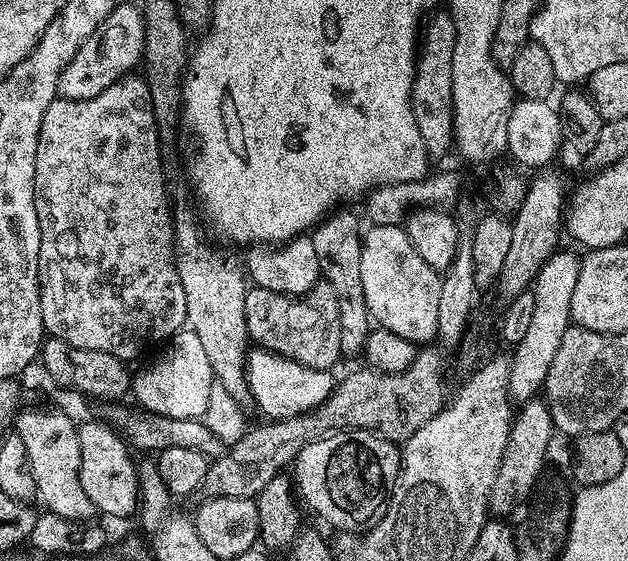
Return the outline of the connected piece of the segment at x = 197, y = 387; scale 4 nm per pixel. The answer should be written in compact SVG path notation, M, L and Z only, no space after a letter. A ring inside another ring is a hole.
M188 327L179 329L162 351L147 369L133 374L133 400L149 413L168 419L201 419L208 407L208 391L212 391L215 380L196 331Z

